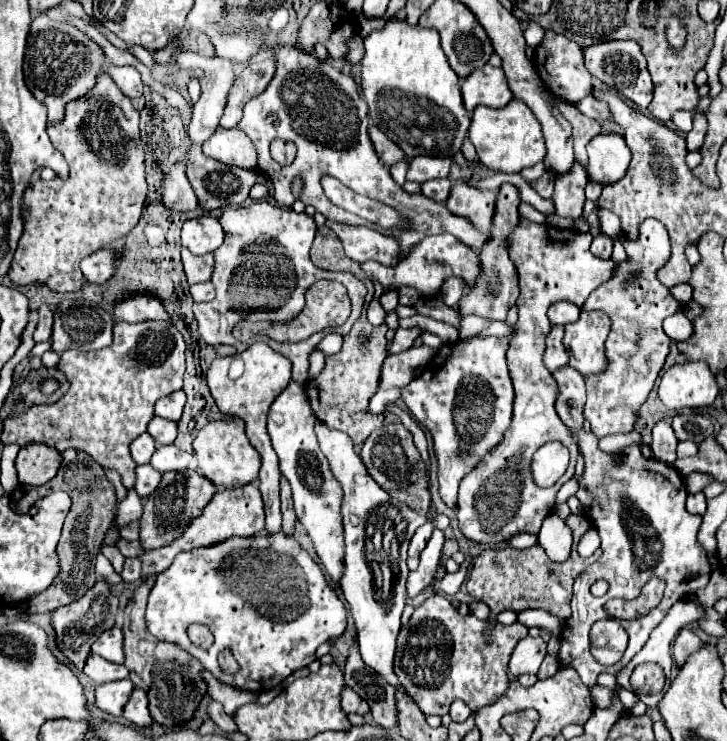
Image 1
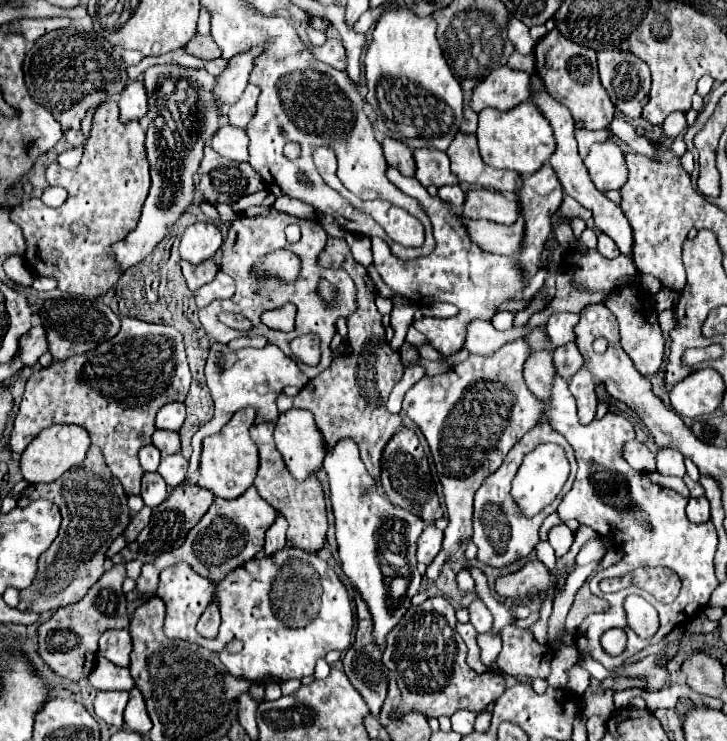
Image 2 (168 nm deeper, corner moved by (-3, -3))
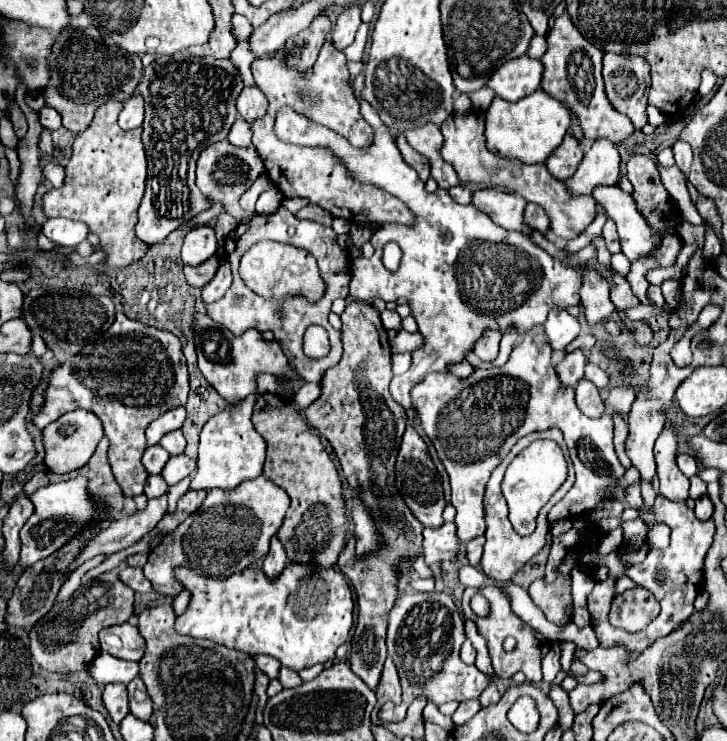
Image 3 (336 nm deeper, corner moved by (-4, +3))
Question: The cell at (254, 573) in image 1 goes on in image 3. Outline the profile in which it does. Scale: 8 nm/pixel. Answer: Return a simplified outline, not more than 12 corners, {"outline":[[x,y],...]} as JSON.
{"outline":[[288,562],[270,582],[186,566],[180,634],[296,672],[352,628],[336,568]]}

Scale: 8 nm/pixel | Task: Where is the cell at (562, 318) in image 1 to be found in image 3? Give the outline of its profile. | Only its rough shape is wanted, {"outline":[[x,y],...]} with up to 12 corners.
{"outline":[[564,308],[550,310],[544,326],[554,350],[580,334],[580,322]]}

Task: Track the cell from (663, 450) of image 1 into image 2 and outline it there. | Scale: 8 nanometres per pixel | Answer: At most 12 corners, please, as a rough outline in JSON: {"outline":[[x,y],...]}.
{"outline":[[661,448],[657,472],[663,476],[685,476],[679,452]]}

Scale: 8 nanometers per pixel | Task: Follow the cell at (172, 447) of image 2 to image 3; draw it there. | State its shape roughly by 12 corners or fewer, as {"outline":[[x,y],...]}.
{"outline":[[180,430],[162,436],[160,446],[176,456],[184,452],[186,440]]}

